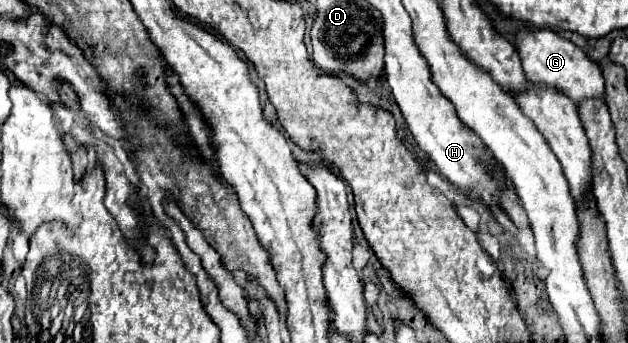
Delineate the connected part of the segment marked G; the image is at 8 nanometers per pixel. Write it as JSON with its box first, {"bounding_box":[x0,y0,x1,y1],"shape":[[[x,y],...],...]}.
{"bounding_box":[516,30,606,104],"shape":[[[534,30],[534,32],[518,32],[516,34],[516,50],[522,58],[522,68],[526,78],[538,86],[550,86],[560,90],[564,96],[572,98],[572,102],[580,104],[588,98],[606,100],[604,90],[604,76],[600,66],[590,60],[584,50],[574,46],[570,40],[560,38],[552,30]]]}

